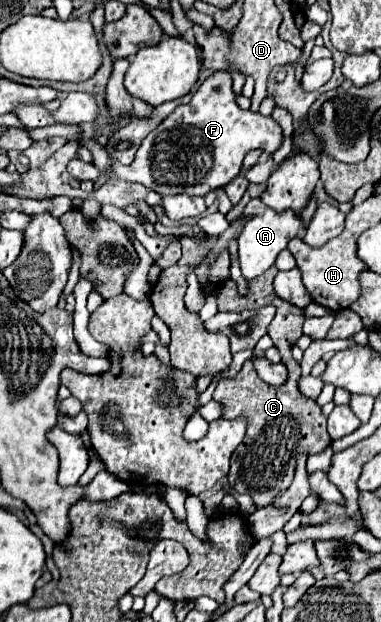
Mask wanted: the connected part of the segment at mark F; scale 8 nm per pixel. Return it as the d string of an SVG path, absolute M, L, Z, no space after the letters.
M215 71L193 93L191 103L179 105L157 129L153 129L141 143L129 167L113 161L107 179L123 179L141 183L159 195L187 193L207 195L215 187L225 187L239 175L243 157L251 149L265 149L273 155L283 143L281 125L261 115L259 111L241 109L231 89L233 79L229 71Z

